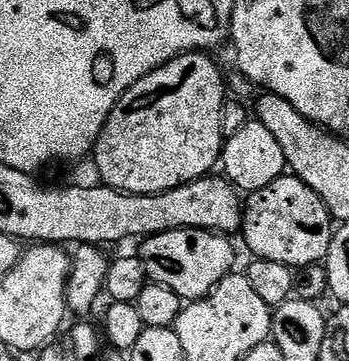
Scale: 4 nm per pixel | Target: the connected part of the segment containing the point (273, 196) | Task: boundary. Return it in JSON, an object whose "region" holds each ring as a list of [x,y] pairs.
{"region":[[[284,173],[273,185],[265,185],[265,189],[257,189],[246,196],[243,203],[243,226],[241,236],[254,258],[265,261],[277,261],[277,265],[285,265],[292,269],[306,269],[322,264],[331,248],[333,220],[329,209],[325,209],[325,201],[305,185],[297,176]]]}

